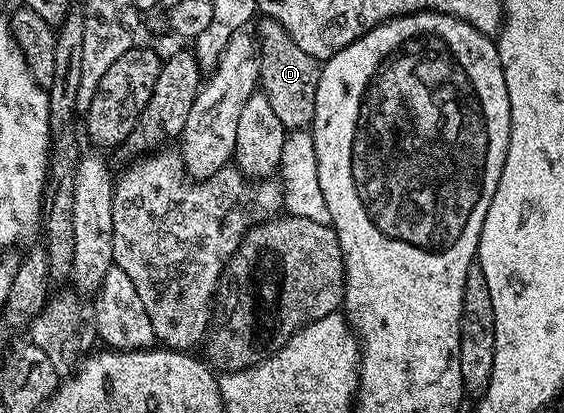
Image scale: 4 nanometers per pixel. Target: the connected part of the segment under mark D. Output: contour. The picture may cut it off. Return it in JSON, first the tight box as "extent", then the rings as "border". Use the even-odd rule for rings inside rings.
{"extent":[256,17,322,132],"border":[[[261,17],[256,20],[256,27],[257,51],[261,54],[259,83],[263,93],[271,101],[271,109],[275,109],[275,117],[283,121],[286,132],[312,128],[315,117],[315,93],[319,89],[322,64],[307,53],[303,53],[303,49],[299,49],[299,45],[291,41],[287,29],[283,29],[279,21]]]}

